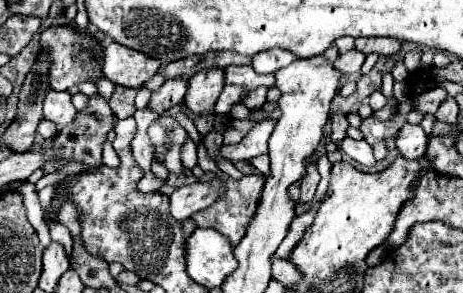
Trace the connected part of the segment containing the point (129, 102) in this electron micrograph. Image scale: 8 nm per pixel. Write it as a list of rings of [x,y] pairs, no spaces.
[[[116,85],[112,97],[110,97],[110,105],[112,105],[112,111],[116,113],[118,119],[124,119],[124,117],[130,117],[134,115],[134,97],[136,97],[138,89],[132,89],[132,87],[122,87],[122,85]]]

